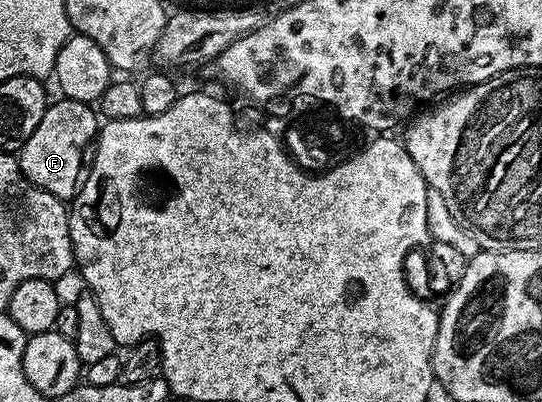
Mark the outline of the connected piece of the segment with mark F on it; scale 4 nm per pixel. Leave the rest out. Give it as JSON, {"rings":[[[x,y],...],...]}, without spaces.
{"rings":[[[62,97],[56,100],[56,103],[54,100],[48,106],[46,113],[41,117],[41,125],[33,129],[29,141],[25,141],[23,148],[17,152],[17,158],[19,168],[27,180],[53,193],[53,197],[71,201],[74,200],[75,192],[80,186],[81,172],[85,167],[83,150],[87,146],[87,150],[92,146],[101,126],[101,119],[92,104]]]}

